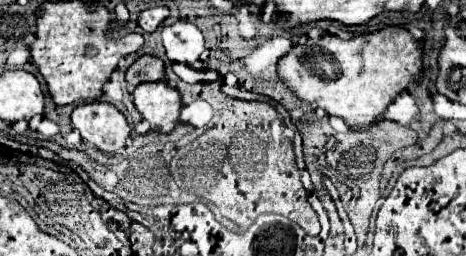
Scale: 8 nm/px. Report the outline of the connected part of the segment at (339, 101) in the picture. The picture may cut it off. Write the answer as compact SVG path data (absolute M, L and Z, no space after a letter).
M391 27L391 31L383 29L347 41L325 35L315 41L295 43L291 53L279 61L281 79L299 99L341 117L349 127L371 125L401 91L419 81L421 71L423 47L403 27Z

